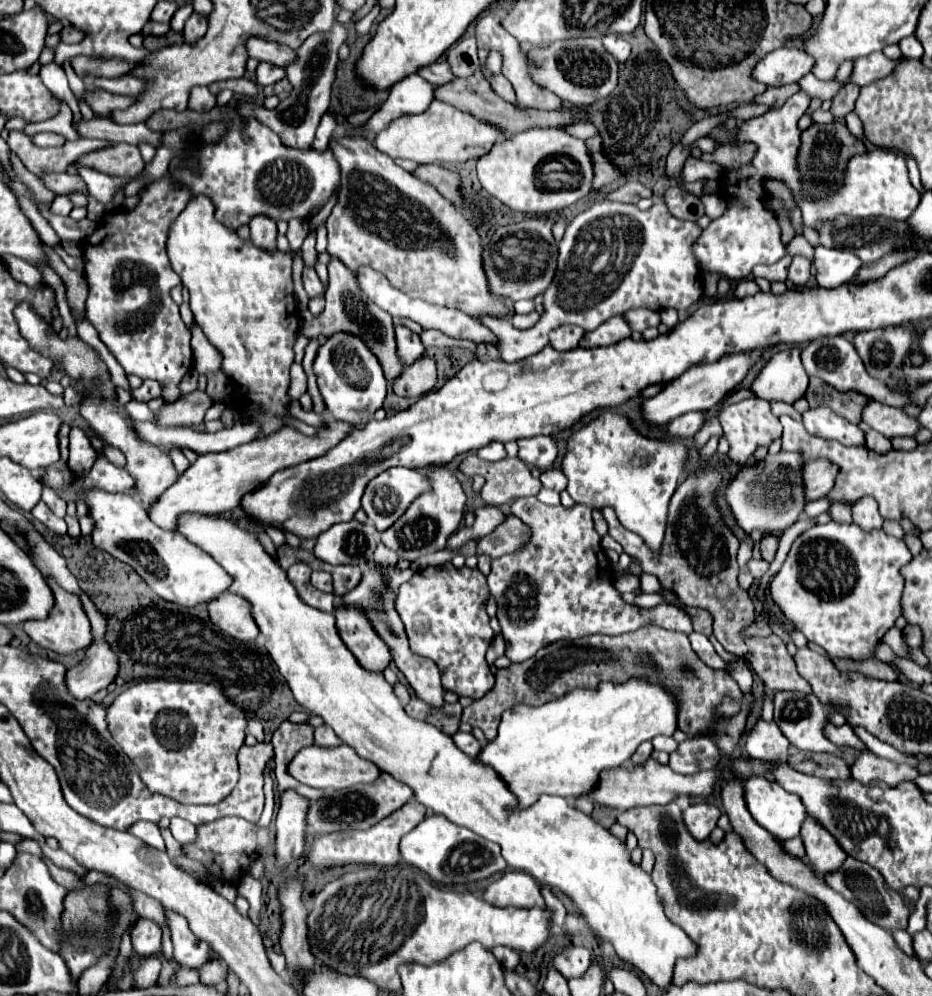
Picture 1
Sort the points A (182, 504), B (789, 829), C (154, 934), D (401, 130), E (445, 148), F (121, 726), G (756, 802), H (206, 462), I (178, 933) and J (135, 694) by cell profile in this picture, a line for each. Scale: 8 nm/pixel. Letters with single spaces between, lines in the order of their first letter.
A H
B G
C
D E
F J
I

